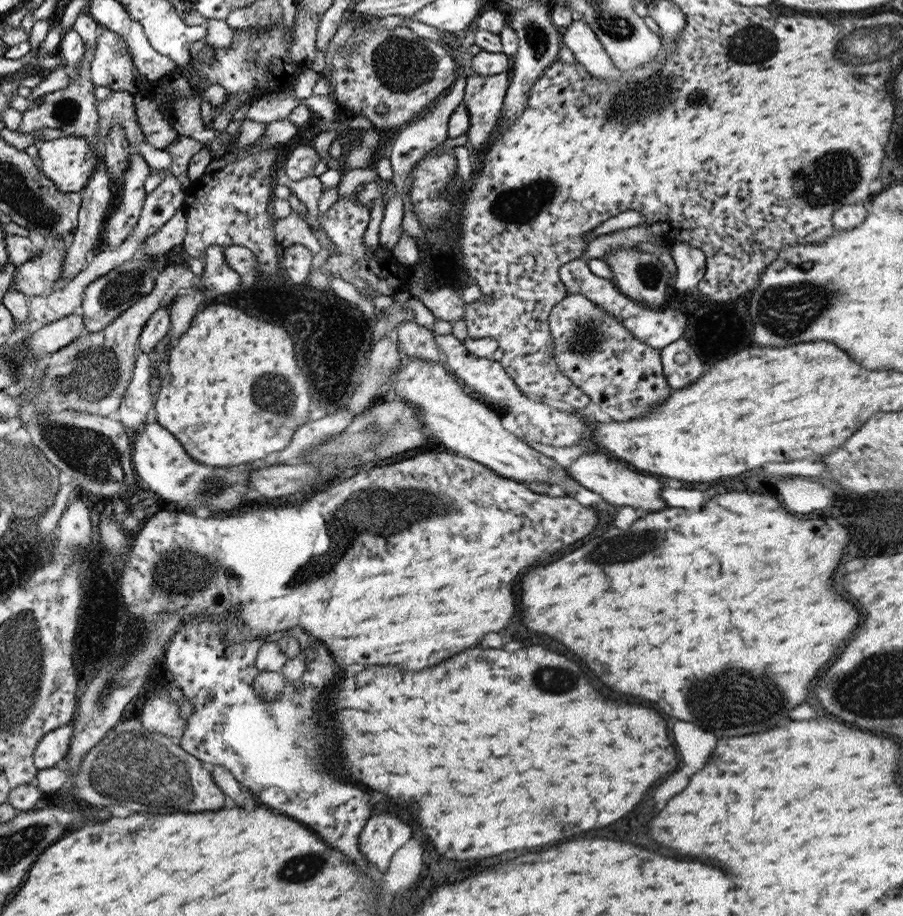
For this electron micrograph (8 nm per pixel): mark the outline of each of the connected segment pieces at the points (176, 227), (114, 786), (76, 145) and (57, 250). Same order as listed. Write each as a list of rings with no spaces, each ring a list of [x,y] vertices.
[[[180,206],[165,224],[143,240],[144,256],[162,255],[171,250],[173,246],[179,245],[185,235],[185,223],[187,223],[185,207]]]
[[[139,718],[119,721],[103,735],[99,744],[95,744],[99,752],[95,752],[93,762],[83,757],[79,771],[71,775],[61,765],[36,771],[33,784],[45,796],[61,788],[69,788],[81,803],[91,806],[117,804],[134,812],[146,812],[147,808],[149,812],[159,812],[161,816],[173,812],[215,812],[223,808],[225,796],[211,782],[209,772],[201,768],[193,756],[187,756],[179,744],[175,746],[167,738],[159,732],[145,731],[139,724]]]
[[[80,137],[39,141],[36,149],[40,171],[63,192],[79,192],[99,160],[97,151]]]
[[[49,234],[39,256],[33,256],[15,267],[13,287],[27,298],[48,294],[61,273],[65,253],[67,250],[64,248],[63,238],[53,238]]]

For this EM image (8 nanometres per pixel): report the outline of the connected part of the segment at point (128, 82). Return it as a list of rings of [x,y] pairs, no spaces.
[[[102,28],[93,46],[94,55],[89,62],[87,75],[93,86],[135,94],[139,89],[136,80],[139,80],[140,76],[133,67],[123,38]]]

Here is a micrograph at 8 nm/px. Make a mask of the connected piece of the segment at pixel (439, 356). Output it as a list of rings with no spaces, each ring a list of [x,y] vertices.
[[[402,321],[396,325],[397,350],[406,358],[419,358],[427,362],[442,363],[447,360],[445,354],[433,342],[433,333],[415,323],[415,321]]]

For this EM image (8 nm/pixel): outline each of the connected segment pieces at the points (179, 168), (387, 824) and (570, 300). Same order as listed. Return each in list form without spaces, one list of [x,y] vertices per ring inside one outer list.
[[[180,135],[165,148],[169,154],[169,158],[171,158],[168,169],[171,171],[171,174],[177,178],[177,181],[181,183],[183,192],[185,192],[185,188],[189,186],[189,181],[191,181],[185,176],[189,158],[193,153],[199,152],[199,149],[201,149],[203,145],[201,141]]]
[[[391,814],[371,816],[359,834],[359,852],[365,856],[367,864],[383,872],[387,868],[393,852],[407,842],[411,828]]]
[[[570,294],[566,295],[559,301],[557,304],[553,305],[550,313],[548,314],[548,327],[549,332],[551,333],[551,337],[553,337],[553,361],[557,363],[557,367],[559,367],[559,371],[563,373],[573,384],[583,392],[583,394],[589,396],[591,407],[597,407],[601,412],[604,412],[611,418],[613,421],[626,421],[629,419],[634,419],[635,417],[639,417],[641,415],[645,415],[649,409],[653,409],[653,407],[657,407],[657,403],[661,403],[661,401],[665,401],[669,393],[671,393],[671,388],[668,386],[665,376],[663,376],[662,368],[661,368],[661,358],[659,358],[659,349],[651,348],[643,342],[639,342],[639,340],[635,340],[633,338],[633,334],[631,332],[627,332],[627,328],[623,328],[613,316],[609,316],[607,312],[603,311],[603,308],[599,308],[597,304],[593,304],[591,300],[587,300],[585,296],[581,296],[579,294]]]

